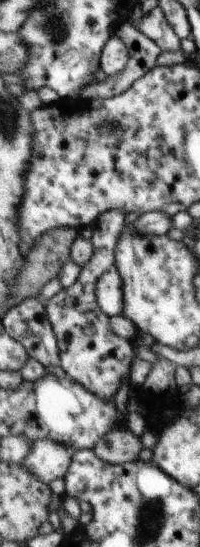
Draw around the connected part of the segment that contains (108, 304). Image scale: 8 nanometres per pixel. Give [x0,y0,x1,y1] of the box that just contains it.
[97,269,125,316]

